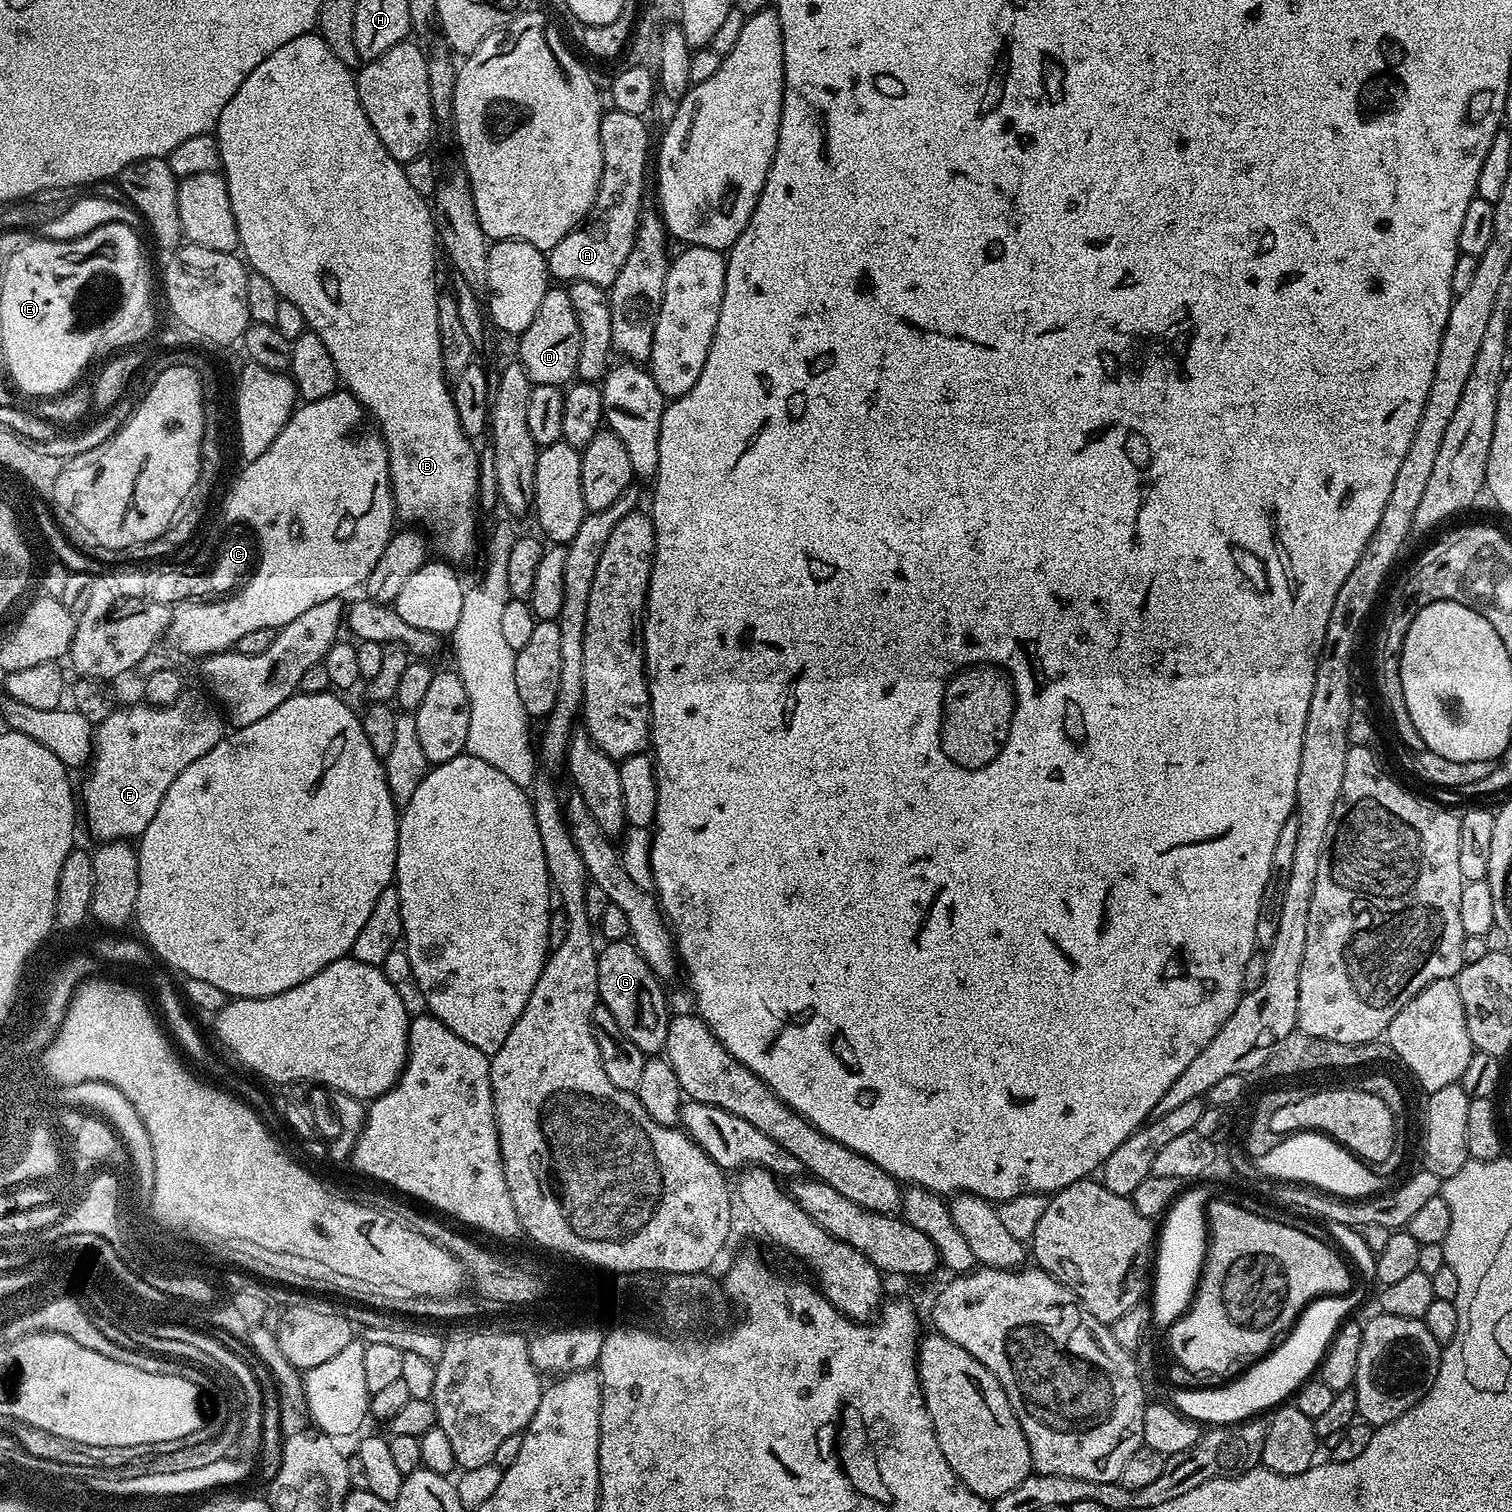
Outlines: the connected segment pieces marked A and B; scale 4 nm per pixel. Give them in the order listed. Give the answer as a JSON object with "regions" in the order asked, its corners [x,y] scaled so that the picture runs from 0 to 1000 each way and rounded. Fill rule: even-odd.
{"regions":[[[[408,71],[397,76],[398,118],[396,120],[394,133],[392,135],[390,144],[374,155],[374,157],[362,167],[362,179],[366,186],[384,185],[401,191],[406,184],[409,184],[409,179],[411,179],[414,171],[417,171],[421,150],[427,137],[426,118],[430,116],[430,101],[433,98],[433,90],[431,93],[429,81],[427,77],[414,75]]],[[[211,22],[198,24],[194,25],[194,28],[189,28],[189,30],[184,30],[184,33],[179,36],[179,38],[165,46],[163,54],[157,57],[157,62],[155,62],[152,67],[149,67],[149,73],[147,73],[142,85],[142,92],[146,99],[146,111],[152,126],[152,136],[155,139],[159,164],[163,177],[173,181],[173,184],[179,184],[185,196],[194,200],[194,202],[200,205],[202,215],[208,221],[210,221],[213,226],[216,226],[216,231],[218,231],[218,237],[221,237],[221,242],[224,245],[227,256],[235,262],[241,273],[247,278],[251,288],[254,289],[254,294],[257,298],[259,331],[262,333],[263,342],[265,345],[271,344],[272,346],[271,347],[280,350],[287,358],[288,364],[289,362],[294,367],[292,368],[294,371],[302,372],[302,370],[308,370],[315,362],[315,325],[317,323],[317,307],[315,305],[314,298],[312,297],[313,292],[307,286],[303,279],[303,271],[300,271],[298,251],[292,239],[288,191],[290,148],[284,133],[278,130],[276,126],[274,126],[274,123],[271,123],[271,120],[269,118],[267,108],[257,101],[255,97],[253,97],[253,91],[250,91],[247,83],[245,83],[245,78],[242,78],[242,73],[239,73],[238,69],[233,46],[226,42],[224,36],[221,36],[221,33],[216,30]]]]}

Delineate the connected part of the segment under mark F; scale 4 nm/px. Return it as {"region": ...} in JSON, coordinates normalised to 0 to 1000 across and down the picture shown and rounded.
{"region":[[[120,459],[114,466],[104,467],[97,464],[87,466],[85,468],[75,468],[73,475],[63,479],[63,493],[61,496],[58,511],[56,513],[56,519],[52,519],[52,529],[54,532],[54,540],[58,542],[58,548],[63,557],[72,556],[87,556],[92,554],[99,546],[102,538],[104,538],[104,533],[107,533],[107,528],[110,528],[110,522],[115,520],[115,515],[126,507],[126,504],[131,504],[134,499],[142,496],[144,491],[149,486],[149,474],[146,469],[137,460],[124,460]]]}

